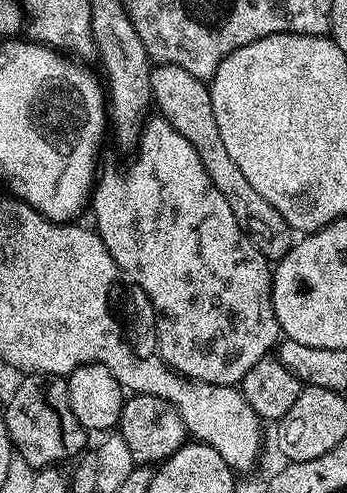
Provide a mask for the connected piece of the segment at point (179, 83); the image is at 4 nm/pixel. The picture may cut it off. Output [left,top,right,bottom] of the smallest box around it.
[150,64,294,262]

